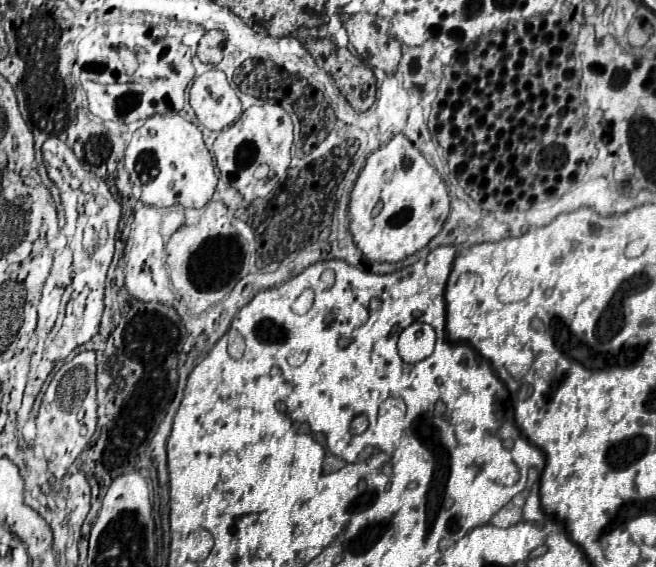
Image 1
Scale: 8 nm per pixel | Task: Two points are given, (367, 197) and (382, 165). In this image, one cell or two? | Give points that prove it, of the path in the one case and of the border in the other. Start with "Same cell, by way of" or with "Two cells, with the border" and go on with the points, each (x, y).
Same cell, by way of (373, 181)

